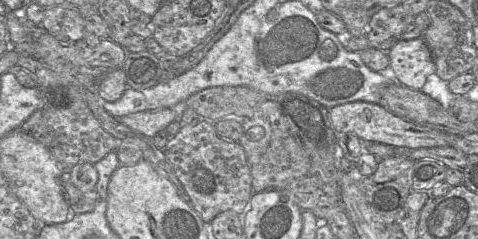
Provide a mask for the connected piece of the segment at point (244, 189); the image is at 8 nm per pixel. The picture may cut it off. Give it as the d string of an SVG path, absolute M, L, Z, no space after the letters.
M201 119L195 125L182 126L176 135L168 138L163 149L189 197L189 204L205 223L227 210L241 214L253 195L250 167L242 146L238 141L221 138L214 123Z

